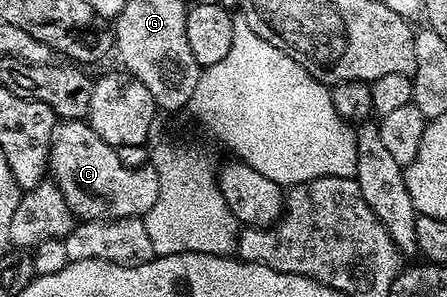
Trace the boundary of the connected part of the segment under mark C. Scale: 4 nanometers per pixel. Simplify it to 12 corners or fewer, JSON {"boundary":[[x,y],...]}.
{"boundary":[[57,121],[48,174],[78,220],[139,218],[152,165],[118,160],[87,121]]}

